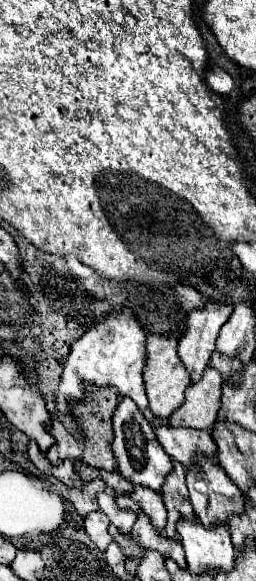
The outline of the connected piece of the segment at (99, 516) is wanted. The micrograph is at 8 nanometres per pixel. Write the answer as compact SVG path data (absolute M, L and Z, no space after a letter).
M91 512L87 518L85 518L85 532L89 534L89 538L93 540L93 544L103 552L109 542L113 540L107 532L107 526L109 526L109 520L103 512Z

